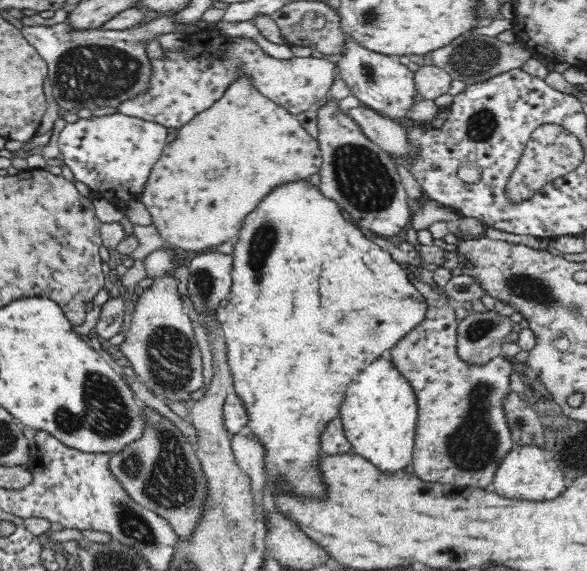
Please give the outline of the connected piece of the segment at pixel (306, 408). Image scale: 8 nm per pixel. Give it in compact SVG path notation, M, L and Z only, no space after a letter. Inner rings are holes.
M306 178L284 182L270 190L257 207L244 218L242 228L233 241L234 251L232 253L232 268L230 270L232 286L227 298L227 318L221 324L222 335L227 344L227 361L233 376L234 392L242 399L242 403L244 403L248 415L250 415L250 422L248 422L246 432L256 435L260 441L264 442L268 484L274 483L277 479L278 481L284 481L291 488L291 492L301 494L302 496L322 496L324 490L326 490L326 486L322 484L322 478L320 478L320 474L316 470L316 462L322 456L320 440L318 438L325 430L324 426L329 424L332 418L339 416L338 408L342 406L347 386L353 381L354 377L361 373L361 370L365 369L364 362L368 362L369 365L384 350L390 350L410 330L416 328L422 322L424 316L426 316L426 301L424 301L424 297L418 292L418 289L410 283L409 274L404 269L404 266L394 261L390 252L383 250L372 239L368 239L362 233L361 227L350 223L350 221L344 218L344 214L342 214L340 209L341 207L338 206L334 199L326 197L326 194L322 194L318 185L312 185ZM376 324L380 326L378 330L382 330L382 340L364 342L364 340L370 338L368 332Z

